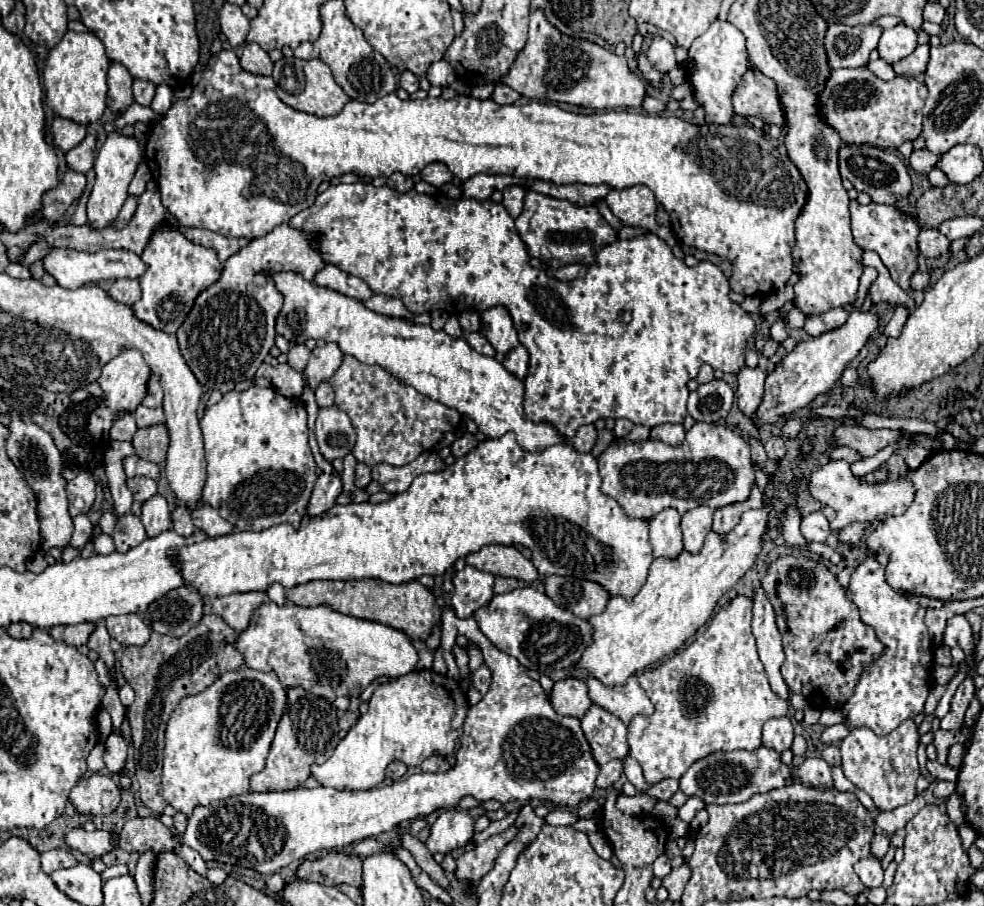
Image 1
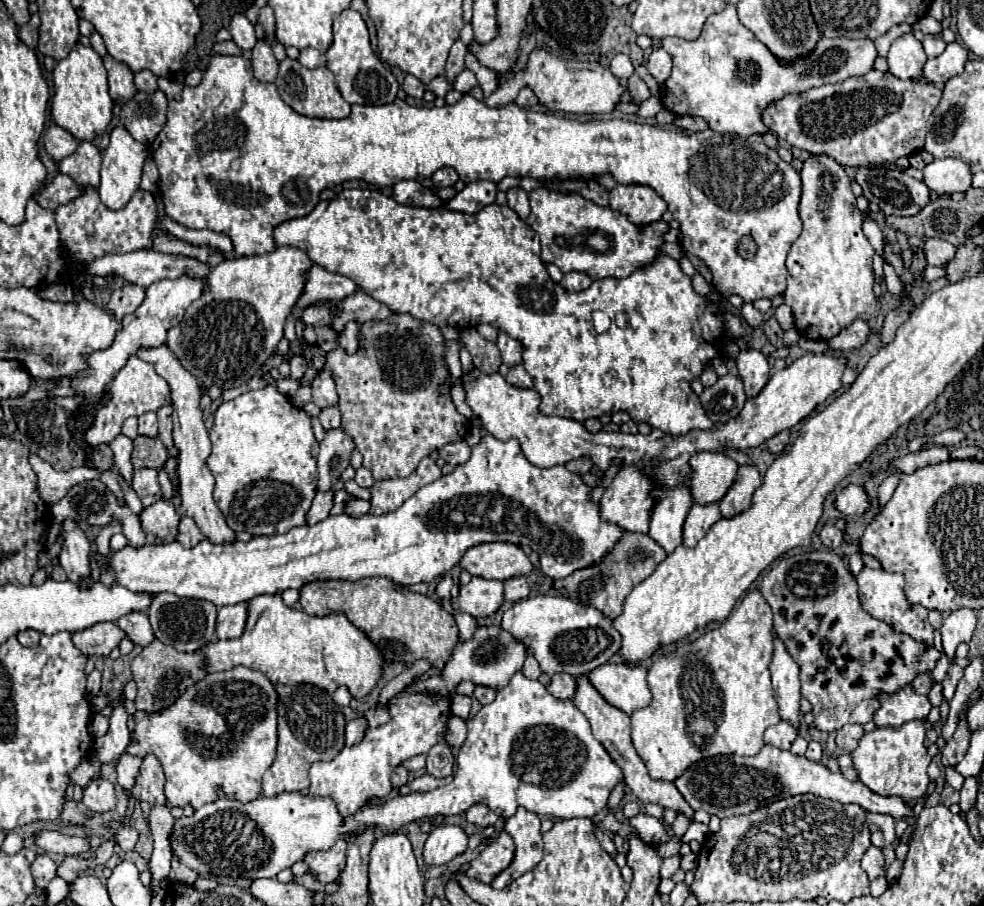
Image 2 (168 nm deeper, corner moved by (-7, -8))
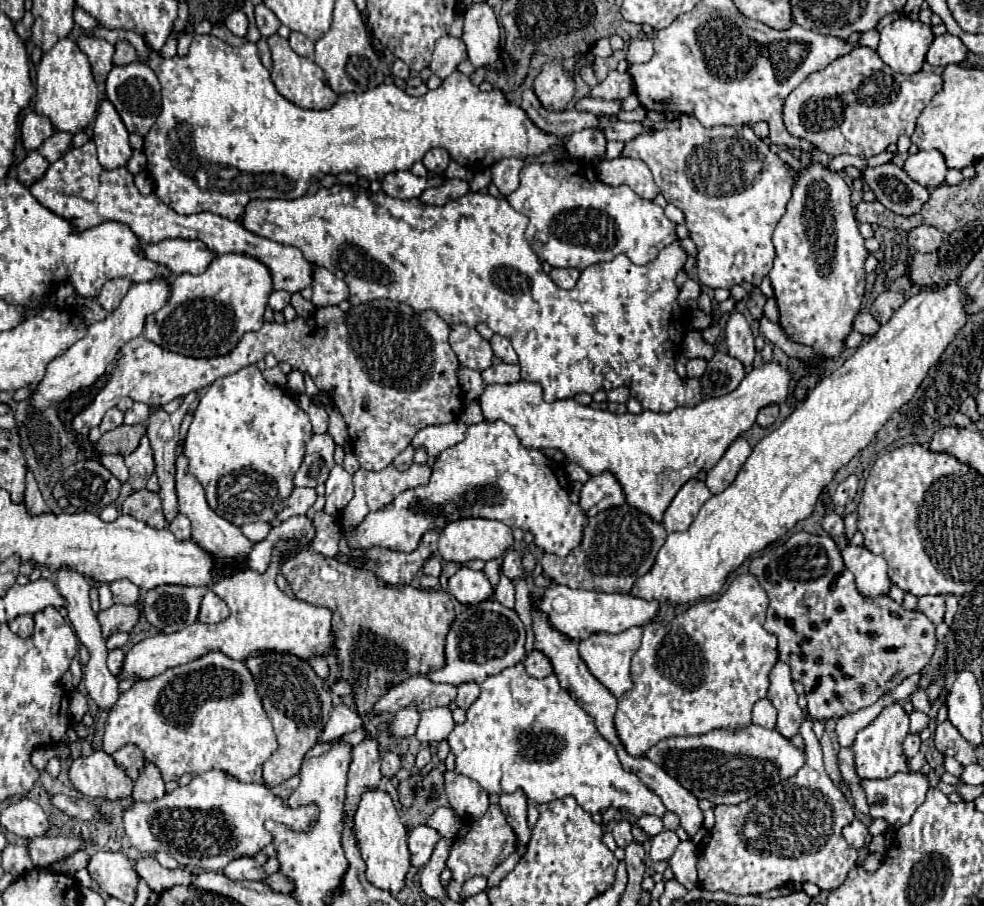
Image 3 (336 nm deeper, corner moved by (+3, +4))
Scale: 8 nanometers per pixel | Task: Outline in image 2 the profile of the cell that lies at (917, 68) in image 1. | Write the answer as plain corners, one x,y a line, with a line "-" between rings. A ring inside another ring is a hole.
958,42
946,44
946,50
940,56
924,64
924,78
932,84
944,84
948,78
964,72
966,60
968,60
968,50
962,44

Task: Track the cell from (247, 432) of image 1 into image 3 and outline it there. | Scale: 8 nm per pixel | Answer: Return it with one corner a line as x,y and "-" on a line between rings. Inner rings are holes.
246,366
236,374
218,378
200,398
194,420
186,434
184,454
190,460
190,472
206,490
210,508
228,522
242,526
246,522
272,522
294,490
294,474
304,458
304,446
312,436
312,426
306,416
282,388
264,380
256,366

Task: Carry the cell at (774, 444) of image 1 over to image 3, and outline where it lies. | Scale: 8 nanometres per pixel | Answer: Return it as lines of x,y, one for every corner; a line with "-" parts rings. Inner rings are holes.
766,406
766,408
762,408
760,414
758,414
758,420
756,420
758,426
760,428
770,428
774,424
774,420
778,418
776,414
778,414
778,406

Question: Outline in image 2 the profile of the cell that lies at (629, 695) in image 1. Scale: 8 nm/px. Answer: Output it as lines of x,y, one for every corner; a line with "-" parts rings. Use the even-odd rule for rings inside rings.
608,662
608,664
602,664
598,668
594,668
590,674
588,674
592,686
616,708
620,708
622,712
626,714
632,714
634,710
640,710
640,708
646,708
652,700
652,694
648,690
648,684
646,684
646,668
642,664
620,664
620,662

